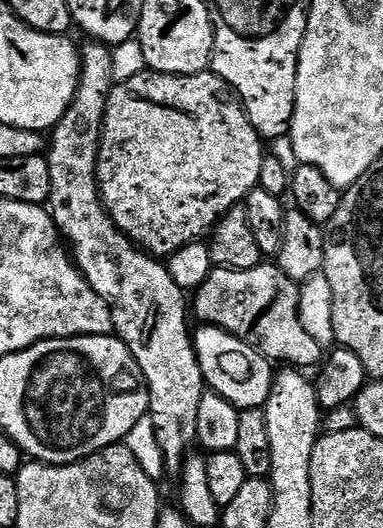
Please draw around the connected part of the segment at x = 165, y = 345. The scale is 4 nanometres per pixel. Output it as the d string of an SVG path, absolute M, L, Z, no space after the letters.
M96 41L82 42L79 47L79 54L81 56L81 70L79 72L79 78L77 80L77 92L73 95L71 105L65 113L63 113L61 120L58 121L57 126L53 128L51 132L51 138L47 143L47 158L49 160L49 172L51 173L51 193L49 194L49 201L47 204L48 210L53 216L53 226L57 228L58 232L62 236L65 235L69 238L69 243L73 246L72 254L75 256L75 263L78 268L83 272L89 284L93 286L94 293L100 297L105 304L107 304L108 314L111 316L111 327L116 332L119 338L125 342L129 347L129 351L135 357L135 361L139 365L141 371L141 378L145 380L145 385L148 389L149 395L149 409L148 416L151 418L152 425L154 427L156 441L162 451L162 455L165 459L165 472L168 476L178 476L184 463L187 450L183 442L190 443L196 438L196 425L197 425L197 413L199 411L199 403L201 396L207 391L207 384L205 382L205 375L201 371L201 366L197 361L197 352L193 348L193 335L191 334L191 327L189 331L189 323L185 320L185 311L187 315L187 295L182 291L179 285L175 285L175 281L171 277L168 266L160 258L154 257L141 250L133 240L129 239L123 232L116 227L113 223L113 218L109 216L108 211L105 210L105 204L101 201L101 192L97 186L97 154L101 148L101 126L105 123L105 109L107 107L107 101L109 100L109 92L113 90L115 86L115 80L113 77L112 61L113 52L104 43L98 43Z

